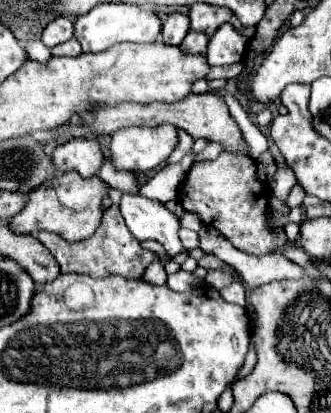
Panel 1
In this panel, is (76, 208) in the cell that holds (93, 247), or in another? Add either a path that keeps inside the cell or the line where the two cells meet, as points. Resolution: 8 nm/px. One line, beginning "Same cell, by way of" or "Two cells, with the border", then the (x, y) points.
Two cells, with the border (35, 235), (41, 231), (46, 231), (57, 234), (57, 237), (62, 237), (68, 242), (87, 240), (94, 235), (98, 226), (100, 226), (103, 212)

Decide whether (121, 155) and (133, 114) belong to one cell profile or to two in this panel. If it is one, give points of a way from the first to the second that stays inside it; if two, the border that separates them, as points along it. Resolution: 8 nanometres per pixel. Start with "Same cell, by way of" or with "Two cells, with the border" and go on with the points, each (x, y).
Two cells, with the border (111, 135), (115, 134), (118, 130), (127, 127), (156, 127), (161, 126), (162, 124), (169, 124), (177, 129)

